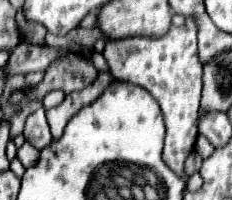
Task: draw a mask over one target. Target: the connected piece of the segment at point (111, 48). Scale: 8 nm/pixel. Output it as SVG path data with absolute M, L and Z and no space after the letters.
M187 18L187 26L171 26L163 38L135 36L123 40L107 38L103 56L117 80L143 86L161 106L167 126L163 162L177 174L183 174L185 158L193 152L197 140L197 114L201 100L203 64L197 56L197 26Z

